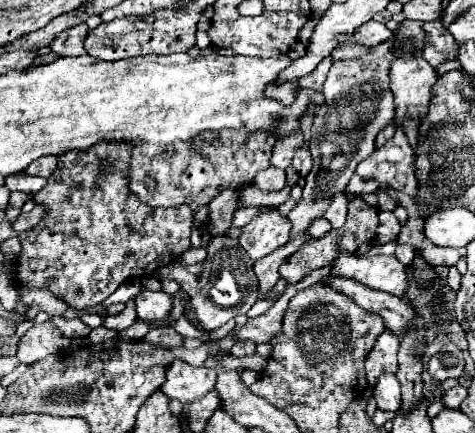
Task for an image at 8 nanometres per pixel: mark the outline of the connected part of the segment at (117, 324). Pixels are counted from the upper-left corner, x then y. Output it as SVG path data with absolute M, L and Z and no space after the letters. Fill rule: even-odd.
M132 297L126 303L126 311L122 311L122 313L118 313L118 315L108 315L108 317L104 317L104 327L106 329L114 329L114 331L124 331L124 329L128 329L138 317L136 317L136 307L135 307L135 297Z

